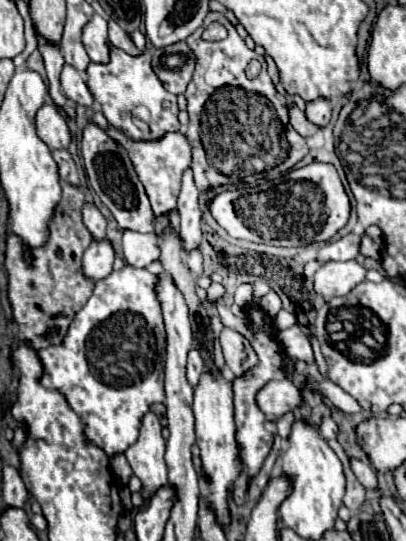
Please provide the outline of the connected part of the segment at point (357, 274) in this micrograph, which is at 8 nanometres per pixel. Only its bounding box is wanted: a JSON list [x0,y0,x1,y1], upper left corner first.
[314,262,366,300]

